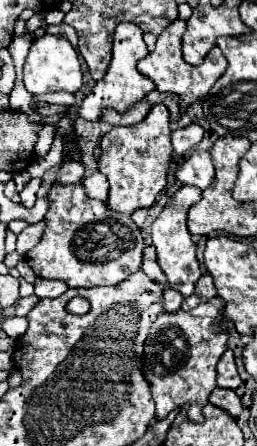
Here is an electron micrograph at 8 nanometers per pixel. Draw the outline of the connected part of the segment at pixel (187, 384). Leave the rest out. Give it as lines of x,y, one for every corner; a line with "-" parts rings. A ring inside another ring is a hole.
216,296
190,312
160,312
144,342
144,378
150,384
156,402
156,418
166,418
174,408
204,406
208,394
216,388
216,362
226,352
226,332
214,332
212,322
224,308
224,301

